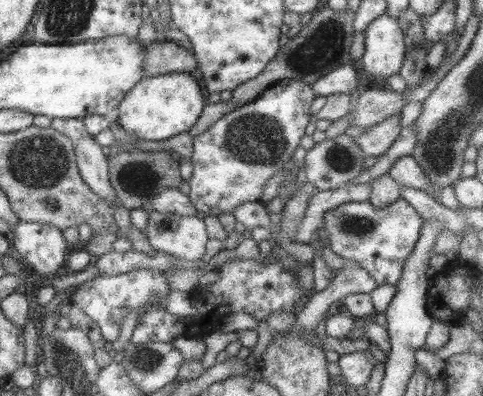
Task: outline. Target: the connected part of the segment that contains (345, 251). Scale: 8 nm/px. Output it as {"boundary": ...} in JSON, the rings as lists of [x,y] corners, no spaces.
{"boundary":[[[402,198],[396,199],[394,203],[378,209],[374,207],[368,200],[356,201],[352,199],[346,203],[342,203],[328,211],[324,211],[323,222],[324,231],[317,230],[313,232],[313,239],[310,242],[318,242],[318,248],[324,247],[324,241],[330,245],[331,250],[342,259],[354,260],[358,266],[364,268],[370,277],[374,279],[376,285],[396,285],[396,281],[402,275],[402,265],[404,259],[410,255],[414,243],[420,236],[423,219],[420,218],[418,212],[410,207],[410,204]]]}

